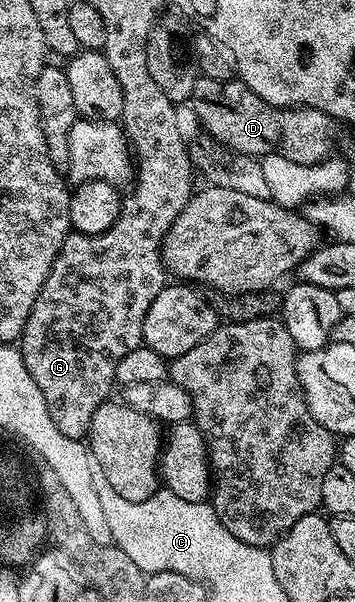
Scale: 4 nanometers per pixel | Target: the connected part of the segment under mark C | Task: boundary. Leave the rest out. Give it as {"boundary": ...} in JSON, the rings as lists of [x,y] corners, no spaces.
{"boundary":[[[103,481],[97,486],[97,501],[101,501],[101,513],[105,513],[105,521],[109,525],[110,542],[126,553],[142,572],[156,575],[162,571],[172,571],[193,576],[196,572],[203,571],[203,555],[215,555],[215,551],[231,551],[231,547],[235,547],[235,543],[227,539],[229,529],[219,531],[221,521],[216,517],[210,502],[205,501],[201,507],[191,507],[193,501],[174,497],[159,498],[146,499],[143,507],[131,507],[133,501],[116,495],[113,485]]]}

